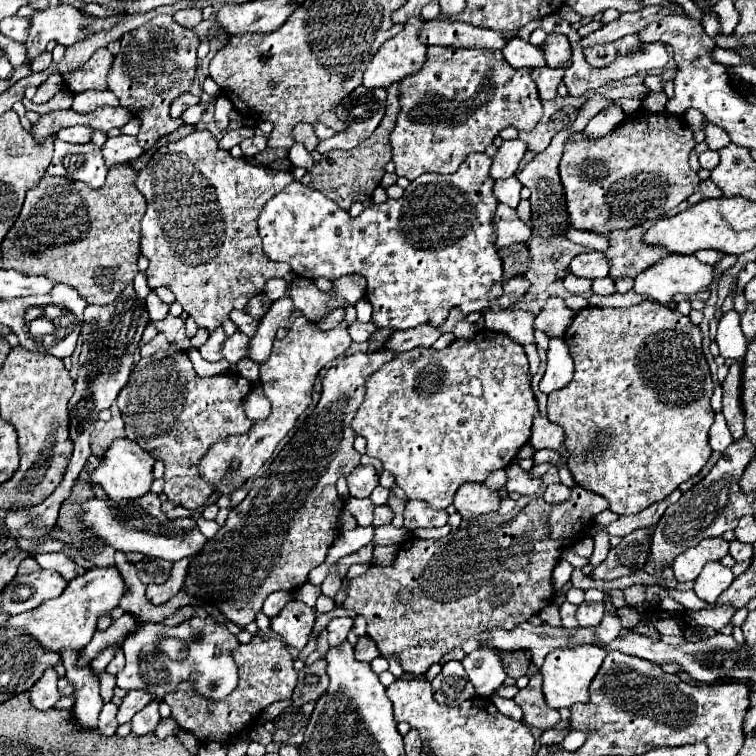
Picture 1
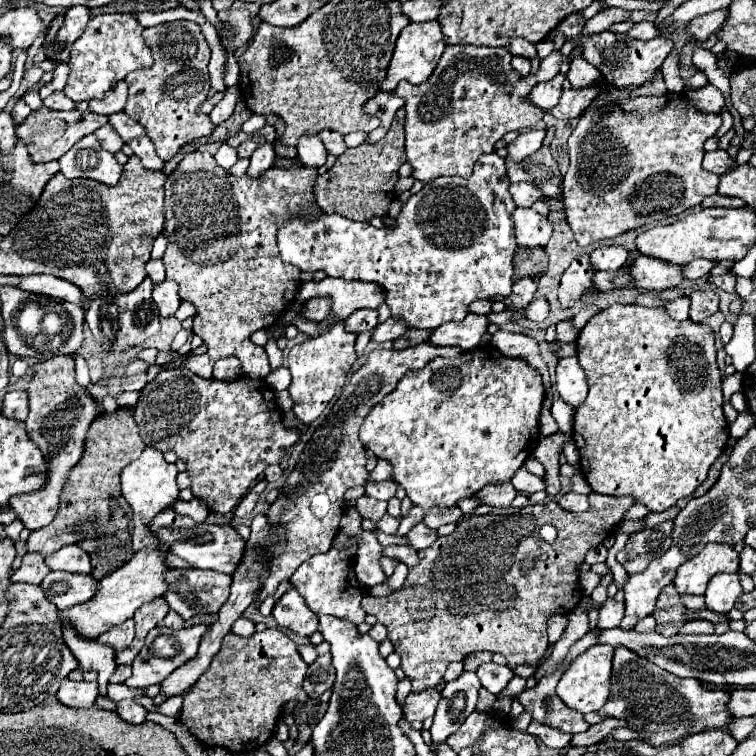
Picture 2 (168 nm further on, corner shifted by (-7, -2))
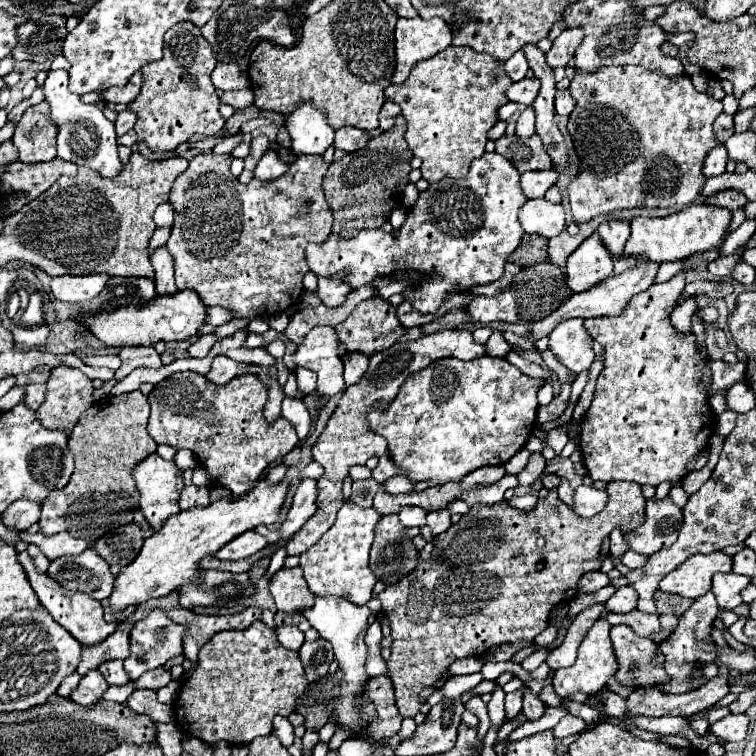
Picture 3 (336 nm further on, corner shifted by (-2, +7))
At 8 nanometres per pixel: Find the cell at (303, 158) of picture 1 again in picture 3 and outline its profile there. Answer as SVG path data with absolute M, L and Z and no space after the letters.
M310 103L300 105L298 111L286 119L286 125L296 155L322 155L334 141L334 129L326 123L326 115Z

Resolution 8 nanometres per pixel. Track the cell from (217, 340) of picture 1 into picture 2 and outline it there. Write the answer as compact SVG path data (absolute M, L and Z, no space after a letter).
M227 356L223 360L217 360L213 366L213 378L229 382L229 380L237 380L241 378L241 368L239 368L239 360L235 360L235 356Z

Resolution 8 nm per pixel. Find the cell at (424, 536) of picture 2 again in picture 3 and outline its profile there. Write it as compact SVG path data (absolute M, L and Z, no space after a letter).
M446 509L430 511L426 515L426 525L432 529L434 535L440 535L440 533L444 533L450 527L450 513Z

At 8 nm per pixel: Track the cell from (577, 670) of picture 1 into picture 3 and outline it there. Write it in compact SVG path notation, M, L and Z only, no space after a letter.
M598 619L586 633L586 637L582 639L580 647L578 647L578 657L576 657L576 663L572 667L564 667L564 669L556 669L554 673L554 679L552 679L552 685L554 685L554 691L558 697L570 697L574 693L584 693L584 695L594 695L598 693L606 683L608 679L616 673L618 665L616 665L616 657L614 657L614 651L612 651L612 643L610 643L610 625L604 621L604 619Z

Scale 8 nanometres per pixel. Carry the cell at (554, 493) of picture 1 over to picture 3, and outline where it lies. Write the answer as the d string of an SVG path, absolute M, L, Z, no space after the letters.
M580 485L578 489L574 489L574 507L572 509L580 517L592 517L604 509L606 499L608 499L606 491Z

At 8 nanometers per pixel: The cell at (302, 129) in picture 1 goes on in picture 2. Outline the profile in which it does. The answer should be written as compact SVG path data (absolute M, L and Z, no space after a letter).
M325 130L325 132L321 132L321 134L319 134L319 138L325 142L325 148L327 148L327 152L329 152L329 154L341 156L341 154L347 150L347 146L345 146L345 142L343 142L343 136L341 136L339 132Z

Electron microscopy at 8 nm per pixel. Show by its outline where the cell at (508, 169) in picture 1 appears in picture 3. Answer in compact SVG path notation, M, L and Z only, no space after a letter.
M526 107L522 113L520 113L520 119L516 121L516 135L518 137L530 137L536 133L536 119L534 119L534 109L532 107Z

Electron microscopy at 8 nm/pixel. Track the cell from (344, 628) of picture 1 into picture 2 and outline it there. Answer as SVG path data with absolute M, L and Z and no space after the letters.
M349 538L349 554L351 554L351 558L347 558L347 560L339 556L337 546L331 546L329 552L315 554L307 562L303 562L297 568L297 572L291 576L291 584L299 590L305 604L315 614L341 616L343 620L351 620L353 624L361 624L365 620L367 614L361 608L361 598L367 594L367 588L363 584L359 584L359 580L355 576L355 568L353 568L353 558L357 554L357 546L359 546L359 540Z

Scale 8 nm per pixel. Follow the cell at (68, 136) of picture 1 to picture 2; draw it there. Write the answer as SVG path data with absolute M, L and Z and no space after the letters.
M105 124L103 128L99 128L95 132L95 136L99 136L99 142L103 144L103 148L107 148L109 152L121 152L125 146L125 140L115 132L115 128L111 124Z

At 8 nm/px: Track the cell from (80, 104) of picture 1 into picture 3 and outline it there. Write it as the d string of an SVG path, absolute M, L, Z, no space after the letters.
M134 73L124 87L114 87L114 89L102 91L102 99L104 99L104 103L112 101L112 103L126 103L128 105L138 95L140 83L142 83L142 75Z

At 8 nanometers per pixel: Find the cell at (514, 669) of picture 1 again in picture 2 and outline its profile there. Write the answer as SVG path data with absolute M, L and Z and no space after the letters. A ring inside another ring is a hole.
M591 494L591 512L573 514L563 510L557 502L525 506L511 516L469 516L457 524L455 532L441 536L431 548L421 550L421 562L409 568L405 586L383 598L367 594L363 598L363 610L373 614L387 626L389 640L395 652L401 656L401 668L411 680L411 692L423 692L435 688L453 660L465 660L467 654L487 650L499 652L507 658L509 668L517 664L537 666L545 656L547 620L551 614L569 614L581 600L577 600L579 576L577 566L583 564L585 554L599 546L623 520L625 512L635 504L633 496L603 496ZM543 524L553 524L559 530L559 538L547 544L539 538Z

